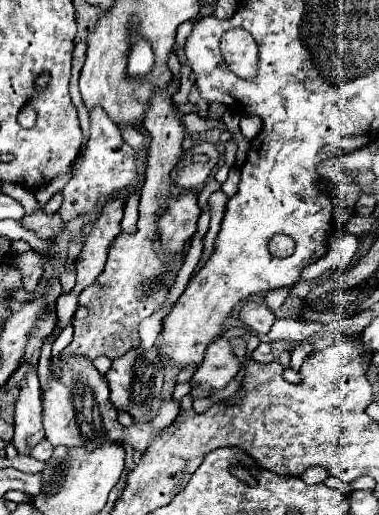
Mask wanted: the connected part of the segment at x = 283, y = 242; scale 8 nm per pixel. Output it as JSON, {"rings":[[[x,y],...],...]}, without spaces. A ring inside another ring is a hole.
{"rings":[[[276,234],[270,240],[270,254],[276,258],[286,258],[288,254],[294,252],[294,240],[286,234]]]}

